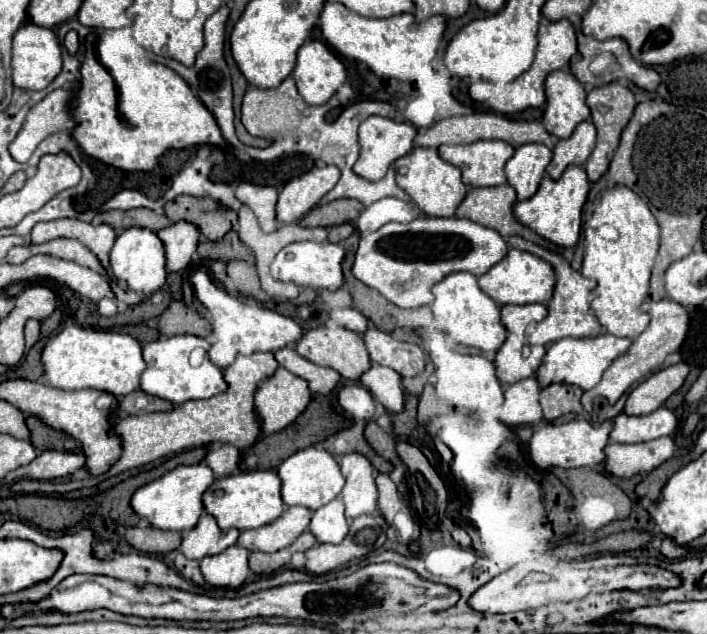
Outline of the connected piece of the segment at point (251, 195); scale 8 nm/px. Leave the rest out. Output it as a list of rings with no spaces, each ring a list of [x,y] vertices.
[[[239,183],[235,197],[249,205],[249,209],[257,215],[259,225],[263,231],[271,233],[279,227],[275,219],[275,205],[277,205],[279,192],[276,187],[253,185],[253,183]]]

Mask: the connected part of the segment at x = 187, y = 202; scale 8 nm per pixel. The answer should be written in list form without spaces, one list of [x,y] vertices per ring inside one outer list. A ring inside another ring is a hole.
[[[179,195],[165,205],[165,215],[177,221],[193,223],[209,241],[219,241],[237,223],[237,213],[209,197]]]

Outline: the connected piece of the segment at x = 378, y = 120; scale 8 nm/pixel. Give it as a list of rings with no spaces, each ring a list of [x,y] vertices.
[[[373,115],[369,119],[365,119],[359,127],[359,145],[361,145],[361,155],[357,159],[357,163],[353,165],[353,171],[367,179],[367,181],[379,181],[385,177],[389,165],[393,161],[397,161],[399,157],[407,155],[411,149],[413,149],[413,139],[415,139],[415,127],[407,121],[403,123],[397,123],[393,119],[387,119],[387,117],[379,117],[379,115]]]

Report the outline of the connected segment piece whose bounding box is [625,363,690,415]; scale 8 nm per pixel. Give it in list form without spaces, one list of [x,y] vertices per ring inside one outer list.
[[[677,363],[667,369],[653,373],[649,379],[639,383],[627,397],[625,415],[647,415],[665,403],[684,384],[690,367],[687,363]]]

